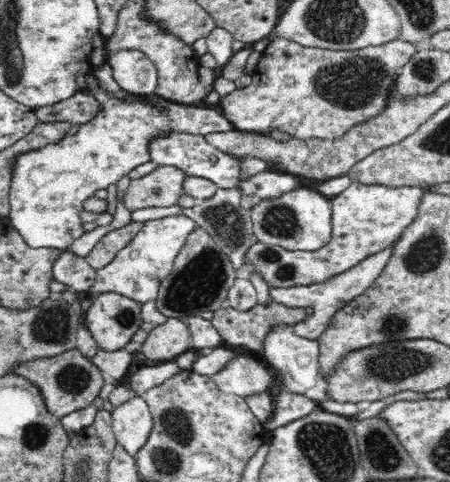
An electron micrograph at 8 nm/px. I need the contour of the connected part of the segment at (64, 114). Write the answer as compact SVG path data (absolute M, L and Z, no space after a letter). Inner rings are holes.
M78 90L76 96L57 104L35 108L40 122L70 122L70 124L86 124L98 114L100 104L89 91Z

